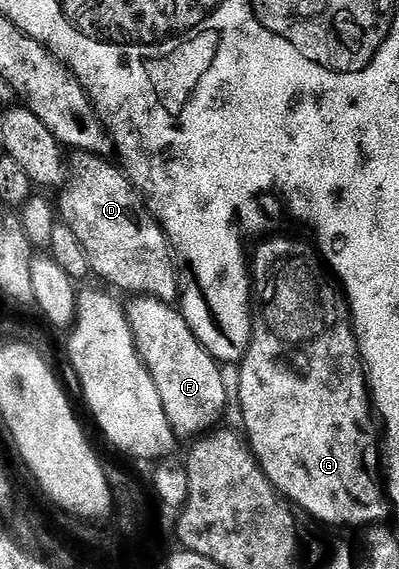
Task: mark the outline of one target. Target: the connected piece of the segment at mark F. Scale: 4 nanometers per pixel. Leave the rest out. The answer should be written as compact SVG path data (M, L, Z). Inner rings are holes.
M134 296L133 302L128 302L127 316L129 326L133 332L133 338L137 344L143 363L149 374L155 379L155 387L159 391L159 399L163 399L163 411L169 420L169 428L174 434L181 437L196 438L204 435L214 428L217 416L227 409L223 382L220 378L221 365L216 357L207 352L199 343L199 339L191 331L189 324L185 322L185 316L181 314L170 302L160 301L154 297Z

